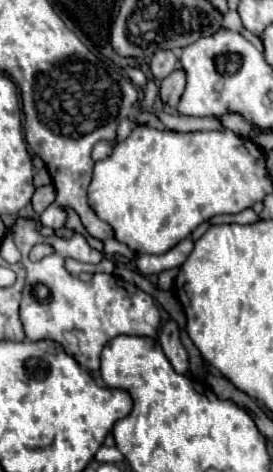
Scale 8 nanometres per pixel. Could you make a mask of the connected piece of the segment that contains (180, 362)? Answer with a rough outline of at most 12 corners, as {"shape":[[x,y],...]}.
{"shape":[[169,320],[159,344],[177,374],[189,372],[179,328]]}

